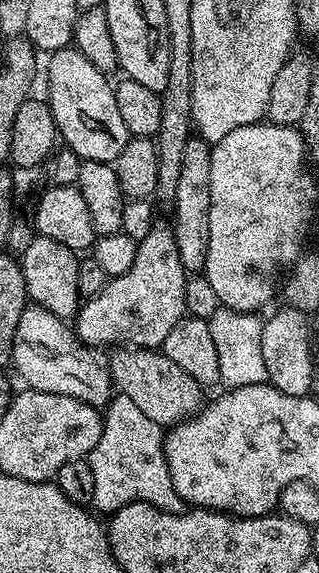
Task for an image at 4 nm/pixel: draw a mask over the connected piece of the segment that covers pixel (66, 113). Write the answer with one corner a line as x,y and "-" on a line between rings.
66,48
48,55
49,60
49,95
47,101
55,116
55,124
60,141
68,149
86,162
116,163
131,137
127,124
123,124
123,116
119,112
119,104
115,104
114,83
108,82
106,71
95,68
87,56
83,56
76,48

